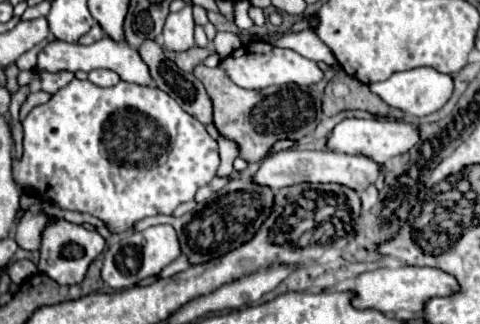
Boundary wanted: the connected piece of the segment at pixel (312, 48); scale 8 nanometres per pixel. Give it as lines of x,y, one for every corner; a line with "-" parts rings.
304,29
304,31
298,31
298,33
286,33
282,37
270,37
267,43
284,47
284,49
292,49
306,59
324,61
326,65
332,65
332,67
338,63
336,57
332,55
332,51
328,49
328,45
312,29

